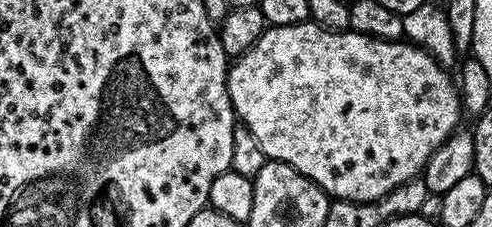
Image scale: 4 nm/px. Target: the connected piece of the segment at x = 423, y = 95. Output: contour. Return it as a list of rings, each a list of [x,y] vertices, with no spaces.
[[[310,19],[298,22],[297,25],[273,25],[265,29],[263,35],[242,56],[231,62],[228,71],[228,97],[237,118],[258,139],[265,158],[281,161],[306,175],[319,189],[323,189],[329,198],[342,201],[377,201],[390,191],[394,191],[407,181],[415,181],[424,172],[424,165],[446,143],[450,134],[461,128],[462,106],[457,82],[449,70],[443,69],[425,49],[409,43],[407,40],[383,41],[370,35],[345,31],[332,33],[316,25]]]

